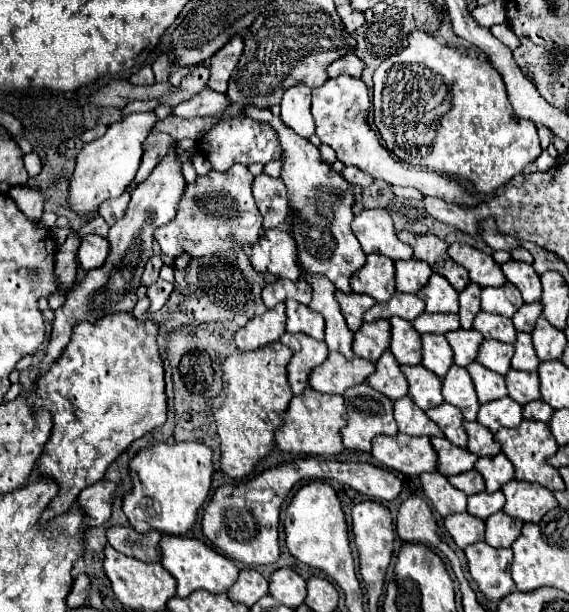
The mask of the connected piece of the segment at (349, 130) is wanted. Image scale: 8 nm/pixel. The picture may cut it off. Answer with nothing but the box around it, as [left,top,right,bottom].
[312,76,478,206]

